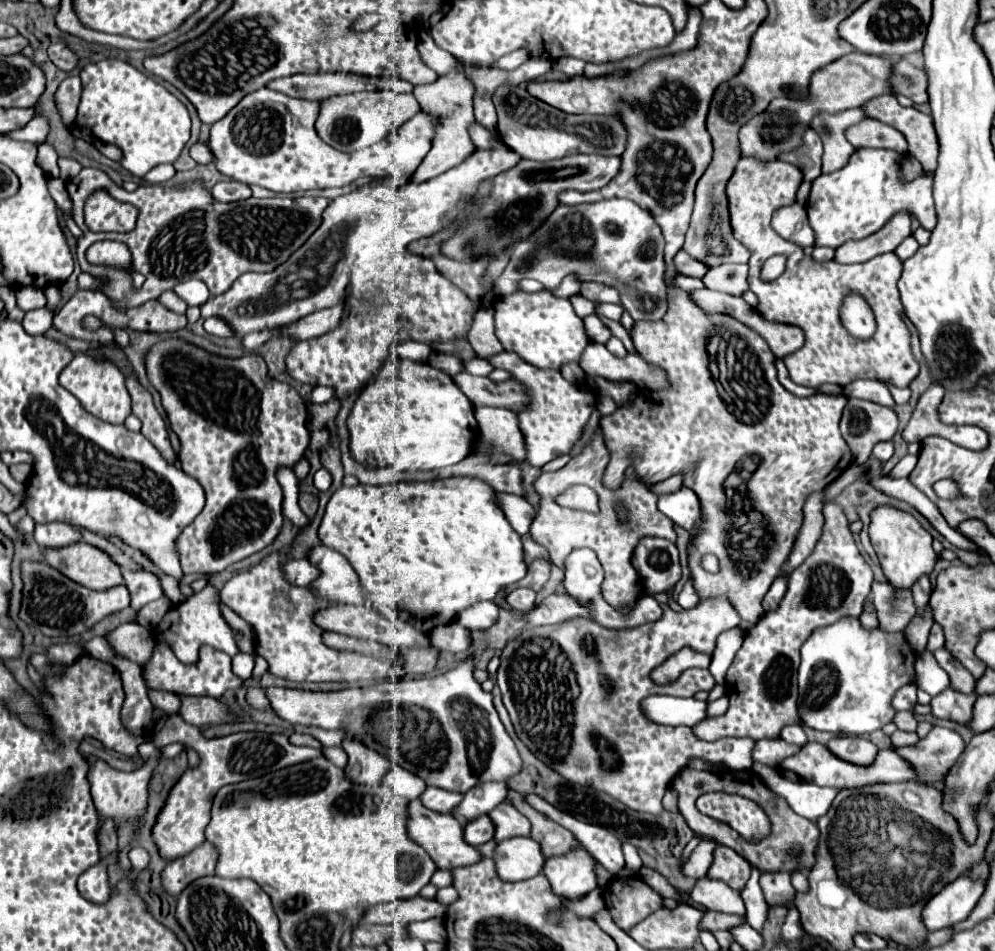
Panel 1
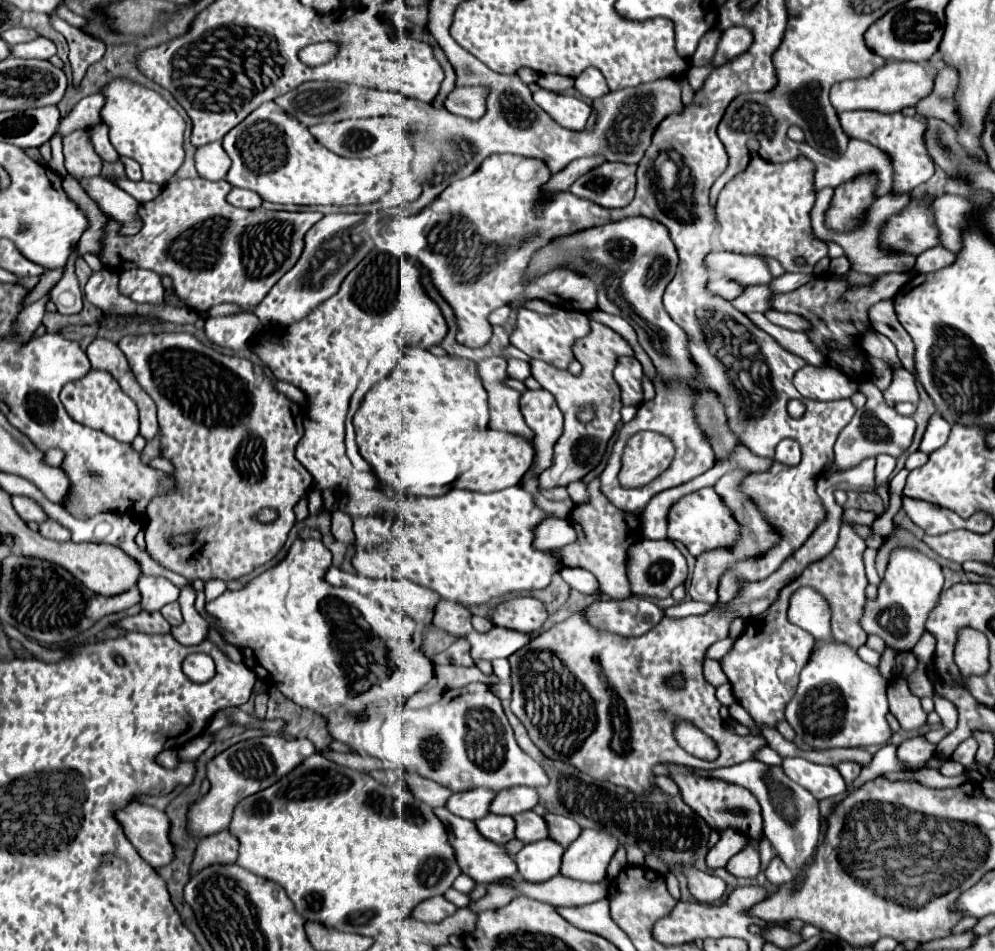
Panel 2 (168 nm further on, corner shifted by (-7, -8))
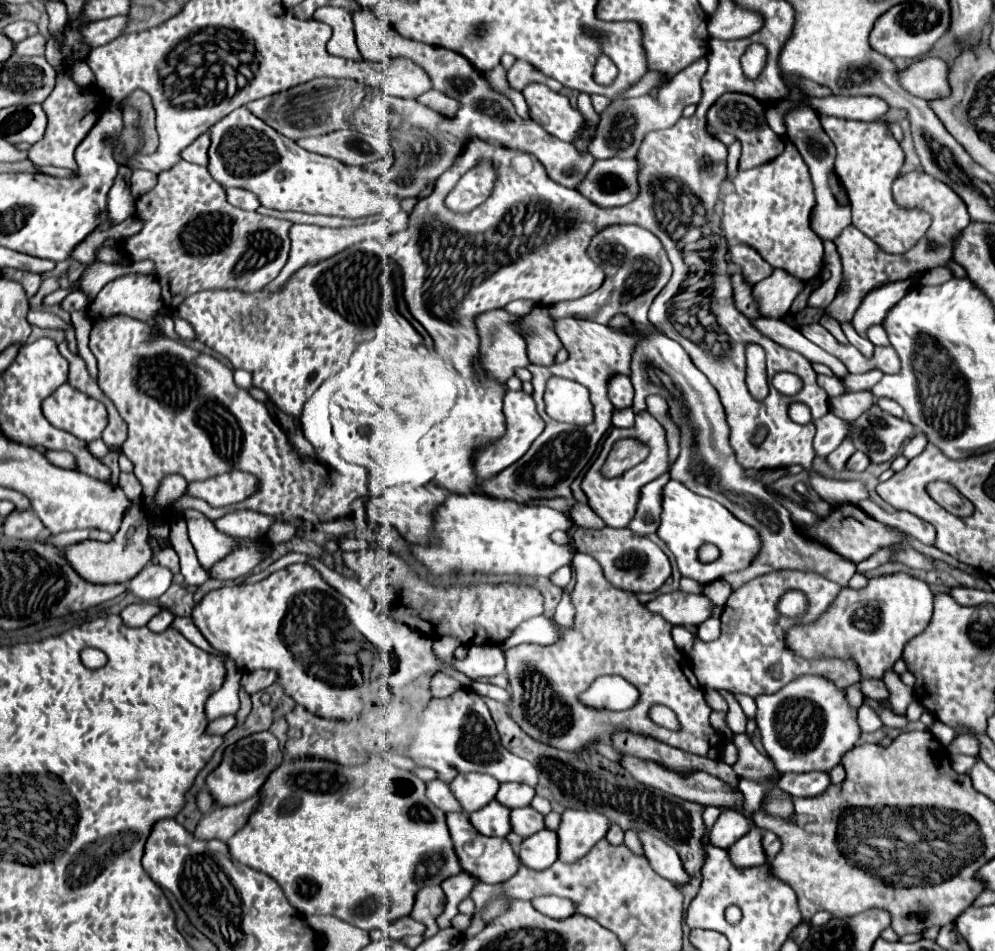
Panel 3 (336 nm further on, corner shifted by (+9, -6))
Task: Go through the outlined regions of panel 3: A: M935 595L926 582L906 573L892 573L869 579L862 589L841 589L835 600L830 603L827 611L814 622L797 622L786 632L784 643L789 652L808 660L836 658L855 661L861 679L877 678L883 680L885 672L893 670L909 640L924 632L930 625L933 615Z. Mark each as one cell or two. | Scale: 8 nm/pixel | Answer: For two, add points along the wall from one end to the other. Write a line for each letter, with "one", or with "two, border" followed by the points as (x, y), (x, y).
A: one

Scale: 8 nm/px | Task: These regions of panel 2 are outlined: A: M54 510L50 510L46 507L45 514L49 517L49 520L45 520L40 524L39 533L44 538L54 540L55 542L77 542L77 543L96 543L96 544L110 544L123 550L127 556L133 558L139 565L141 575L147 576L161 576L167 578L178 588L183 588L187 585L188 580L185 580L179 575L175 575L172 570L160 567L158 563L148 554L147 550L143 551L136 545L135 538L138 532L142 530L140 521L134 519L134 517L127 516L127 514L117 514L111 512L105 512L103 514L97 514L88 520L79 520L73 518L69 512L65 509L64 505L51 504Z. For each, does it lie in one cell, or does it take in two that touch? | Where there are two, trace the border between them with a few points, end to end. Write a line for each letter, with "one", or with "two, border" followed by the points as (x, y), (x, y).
A: two, border (49, 519), (53, 519), (63, 525), (70, 534), (71, 540)

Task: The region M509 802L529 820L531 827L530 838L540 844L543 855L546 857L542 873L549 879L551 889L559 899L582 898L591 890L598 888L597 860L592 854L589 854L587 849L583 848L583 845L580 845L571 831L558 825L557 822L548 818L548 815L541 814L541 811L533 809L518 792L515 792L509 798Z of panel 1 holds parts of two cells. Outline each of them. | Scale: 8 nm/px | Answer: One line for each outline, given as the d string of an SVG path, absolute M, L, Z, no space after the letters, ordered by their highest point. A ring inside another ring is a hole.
M515 792L509 798L509 802L529 820L531 827L530 838L540 844L546 858L565 854L580 845L571 831L558 825L557 822L548 818L548 815L541 814L541 811L533 809L518 792Z
M583 845L565 854L546 858L542 873L559 899L582 898L598 888L595 857Z

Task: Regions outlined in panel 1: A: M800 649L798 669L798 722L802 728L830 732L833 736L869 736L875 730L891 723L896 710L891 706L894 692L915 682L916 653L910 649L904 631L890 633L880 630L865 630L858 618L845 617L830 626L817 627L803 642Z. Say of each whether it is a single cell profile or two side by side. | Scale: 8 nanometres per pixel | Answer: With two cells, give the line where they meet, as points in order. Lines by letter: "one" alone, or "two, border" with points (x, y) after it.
A: one

